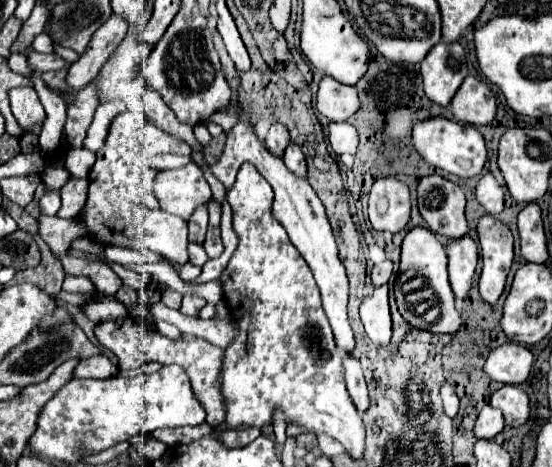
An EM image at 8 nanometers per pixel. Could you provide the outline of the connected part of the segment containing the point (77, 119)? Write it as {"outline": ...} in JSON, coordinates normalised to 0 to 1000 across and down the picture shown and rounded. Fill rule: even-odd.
{"outline":[[[161,178],[139,203],[139,216],[121,229],[121,263],[118,263],[118,293],[114,310],[121,319],[150,315],[154,285],[168,259],[168,242],[179,229],[179,203],[172,186]]]}

